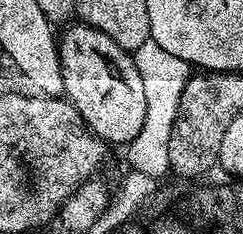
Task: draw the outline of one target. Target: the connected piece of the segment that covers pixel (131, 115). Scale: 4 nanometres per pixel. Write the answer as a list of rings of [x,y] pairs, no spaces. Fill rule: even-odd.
[[[71,23],[58,38],[59,47],[59,80],[64,94],[77,107],[81,119],[108,146],[130,146],[131,141],[145,127],[145,86],[141,83],[141,71],[137,71],[134,56],[122,49],[105,31],[94,29],[92,25]]]

